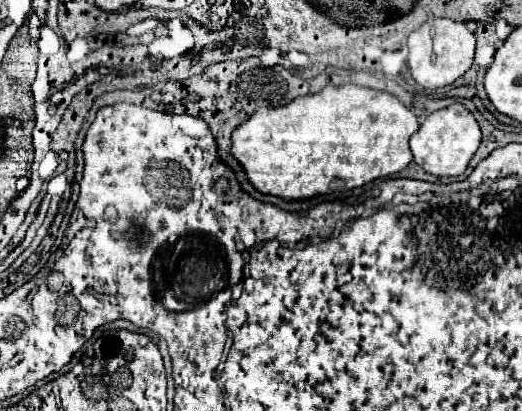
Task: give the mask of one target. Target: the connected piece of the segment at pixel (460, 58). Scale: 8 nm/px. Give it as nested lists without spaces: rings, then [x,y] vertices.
[[[429,19],[417,31],[409,35],[407,65],[413,79],[425,89],[439,89],[459,79],[471,65],[475,53],[475,35],[453,19]]]

